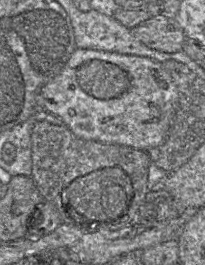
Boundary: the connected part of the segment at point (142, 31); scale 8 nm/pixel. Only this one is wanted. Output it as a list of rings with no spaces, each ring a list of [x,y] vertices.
[[[156,16],[131,29],[136,40],[148,48],[176,53],[182,51],[185,34],[175,18]]]

